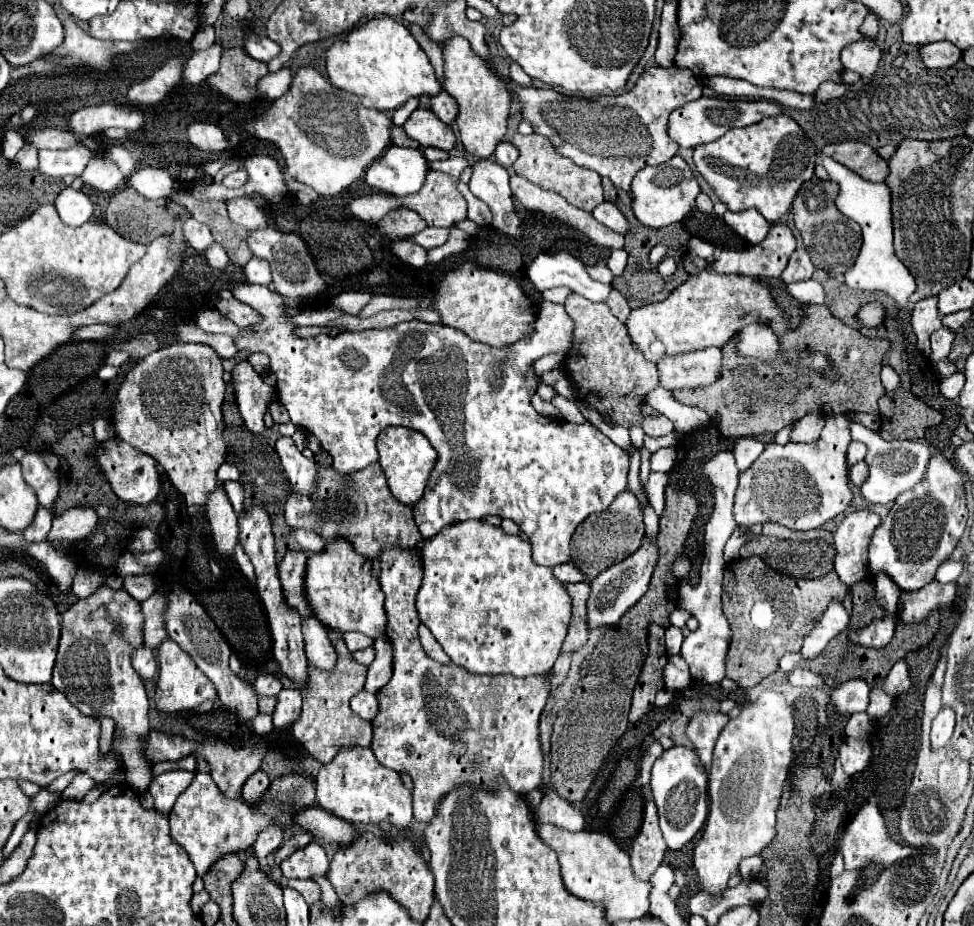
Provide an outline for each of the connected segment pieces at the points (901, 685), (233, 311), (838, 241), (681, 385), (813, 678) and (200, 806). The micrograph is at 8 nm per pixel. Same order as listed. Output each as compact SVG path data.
M901 659L901 661L897 661L897 663L893 665L893 669L889 671L889 675L887 675L887 679L885 679L883 685L885 685L885 689L889 689L889 693L893 693L893 695L903 693L903 691L907 691L907 689L911 687L905 659Z
M229 299L229 301L219 301L217 303L217 309L227 317L231 319L237 327L249 327L249 325L259 325L263 321L263 317L249 305L237 301L237 299Z
M813 177L807 181L797 193L793 201L793 215L795 215L795 227L801 231L803 243L807 253L811 255L811 263L817 269L823 269L831 275L843 275L847 273L861 249L861 227L855 221L849 221L837 207L835 197L839 193L839 185L833 181L821 181Z
M717 347L661 357L657 361L659 385L669 391L711 385L719 377L719 369L721 351Z
M797 667L795 671L791 671L787 675L787 681L793 685L799 685L799 687L817 687L823 683L823 679L819 675L815 675L809 669L803 669L803 667Z
M197 773L193 783L179 795L169 815L171 837L189 853L189 859L193 861L197 875L203 877L209 865L217 861L217 857L223 857L225 853L247 851L255 843L257 833L263 827L267 827L273 821L279 821L281 825L293 823L293 815L303 807L313 805L313 801L315 801L315 783L303 775L285 775L281 779L275 779L271 783L271 789L253 809L245 799L221 797L211 775Z

